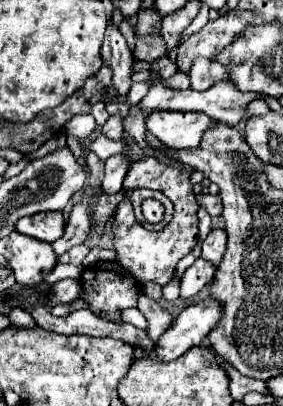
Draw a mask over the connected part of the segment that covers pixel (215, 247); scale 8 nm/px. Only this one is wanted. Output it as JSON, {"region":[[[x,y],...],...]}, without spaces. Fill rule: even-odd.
{"region":[[[212,228],[208,238],[202,242],[202,256],[206,260],[210,260],[214,266],[220,264],[220,258],[224,256],[224,250],[226,250],[226,230],[220,230],[220,228]]]}

